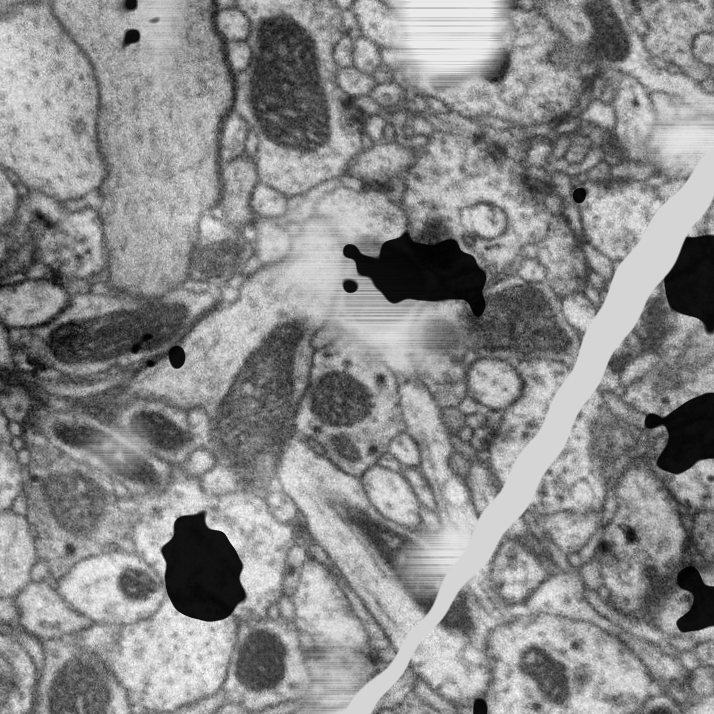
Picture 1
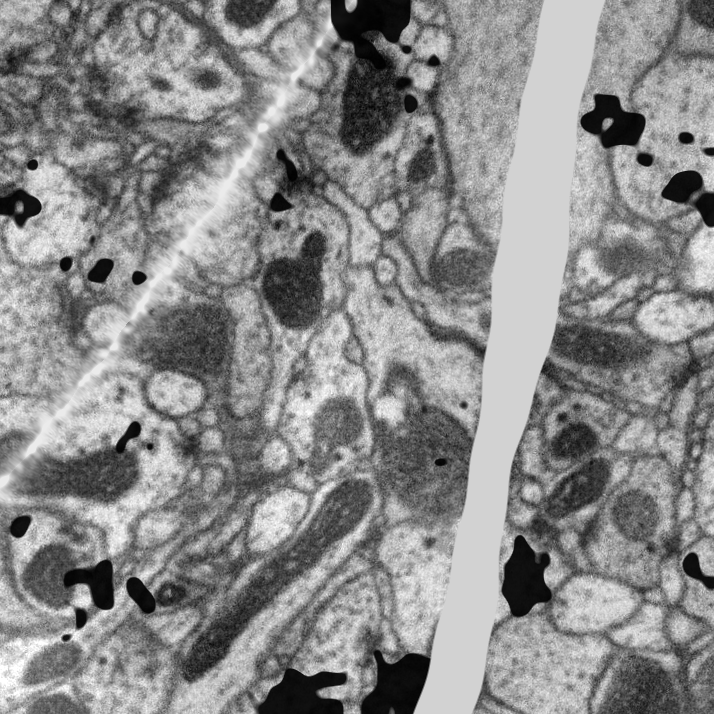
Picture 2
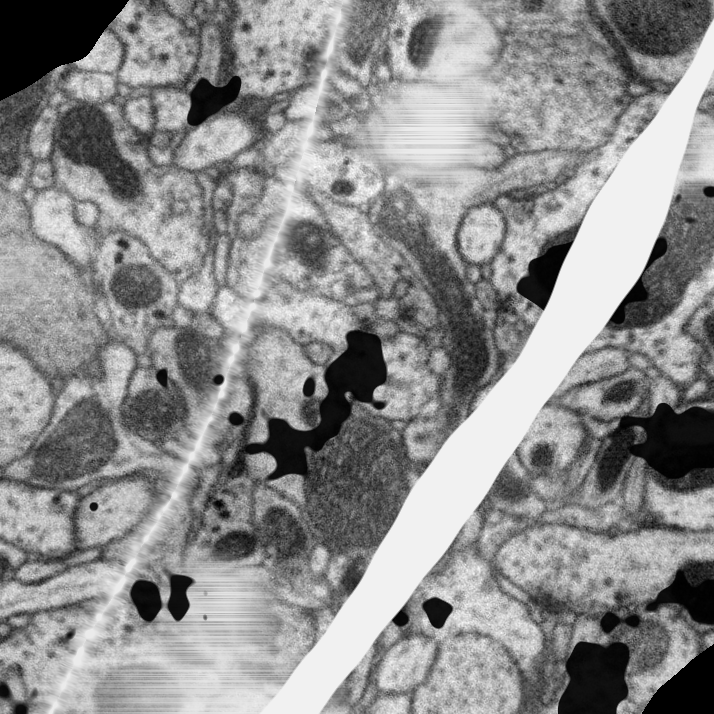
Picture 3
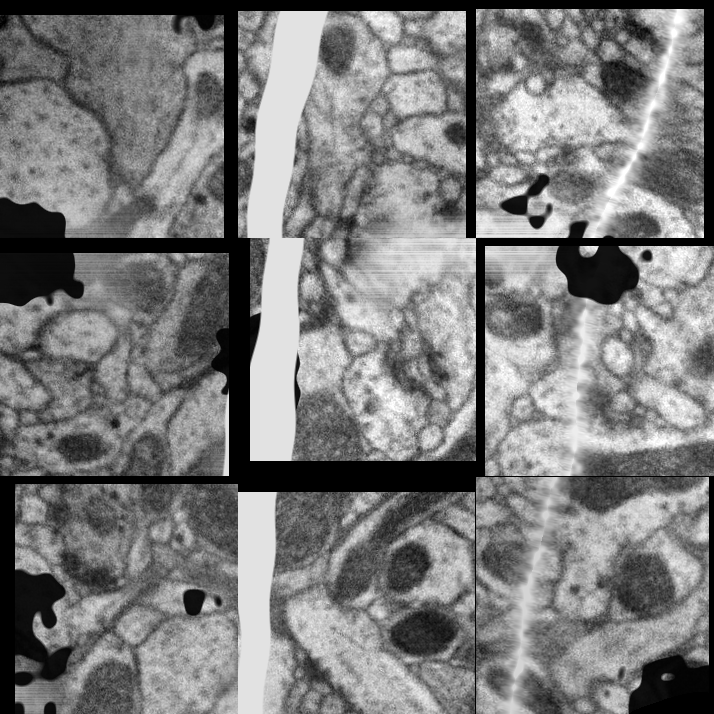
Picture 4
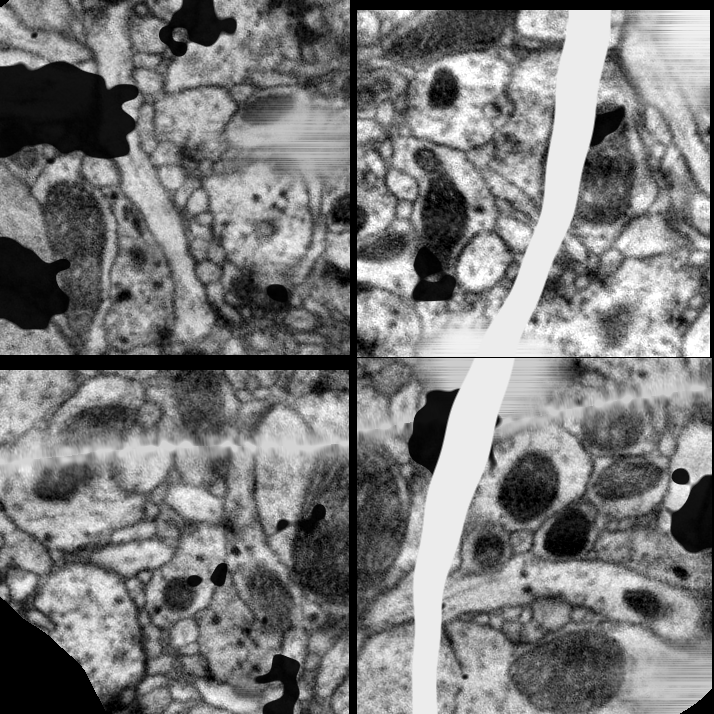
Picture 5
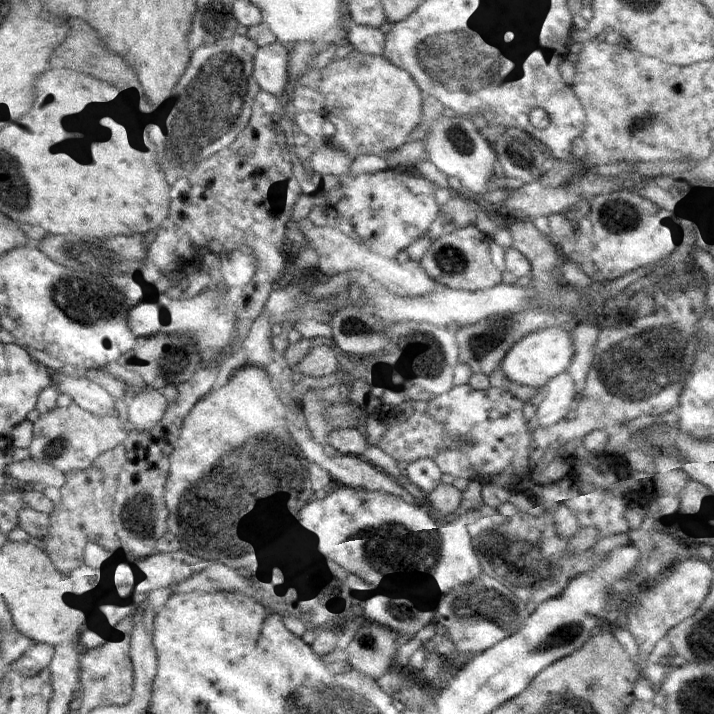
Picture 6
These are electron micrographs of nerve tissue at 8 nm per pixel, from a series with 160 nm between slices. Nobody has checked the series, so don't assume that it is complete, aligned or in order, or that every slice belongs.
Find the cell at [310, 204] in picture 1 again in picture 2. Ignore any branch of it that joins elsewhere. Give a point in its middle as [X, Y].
[616, 357]

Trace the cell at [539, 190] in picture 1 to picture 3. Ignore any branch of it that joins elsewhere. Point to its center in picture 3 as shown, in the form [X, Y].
[347, 169]

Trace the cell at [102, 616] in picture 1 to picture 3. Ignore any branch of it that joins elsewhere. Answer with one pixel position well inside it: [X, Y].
[402, 667]

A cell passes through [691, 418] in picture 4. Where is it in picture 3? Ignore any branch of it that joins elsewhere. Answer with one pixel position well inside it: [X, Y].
[419, 215]

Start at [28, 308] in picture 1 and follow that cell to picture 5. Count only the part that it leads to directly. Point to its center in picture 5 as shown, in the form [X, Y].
[142, 466]

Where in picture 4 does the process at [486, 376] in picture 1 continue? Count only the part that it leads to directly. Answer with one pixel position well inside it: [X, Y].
[562, 395]

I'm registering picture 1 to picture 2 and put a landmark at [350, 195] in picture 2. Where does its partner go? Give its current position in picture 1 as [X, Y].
[316, 183]

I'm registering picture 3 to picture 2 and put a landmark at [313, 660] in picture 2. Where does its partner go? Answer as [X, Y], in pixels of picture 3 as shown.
[596, 564]

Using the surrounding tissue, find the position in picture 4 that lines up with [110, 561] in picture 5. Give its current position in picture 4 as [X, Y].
[18, 385]

